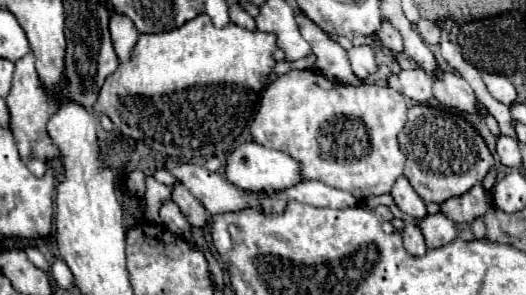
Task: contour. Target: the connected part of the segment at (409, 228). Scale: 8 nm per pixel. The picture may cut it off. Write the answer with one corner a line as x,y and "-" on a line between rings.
406,224
402,230
402,238
404,238
404,248
408,250
408,254
412,254
412,256
426,254
424,236
422,236
418,224

